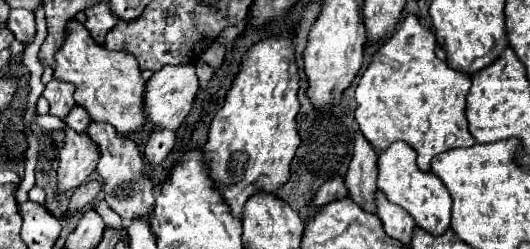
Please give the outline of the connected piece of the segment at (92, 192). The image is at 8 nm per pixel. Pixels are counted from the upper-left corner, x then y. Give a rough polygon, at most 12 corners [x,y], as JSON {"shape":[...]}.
{"shape":[[84,182],[70,196],[66,216],[72,218],[96,202],[102,182]]}

